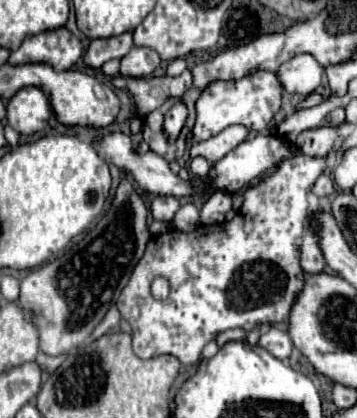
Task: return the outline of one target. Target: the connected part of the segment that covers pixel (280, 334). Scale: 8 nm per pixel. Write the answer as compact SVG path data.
M268 326L258 342L264 350L268 350L272 356L276 356L278 360L286 360L292 352L292 340L288 336L286 330L280 330L276 326Z

